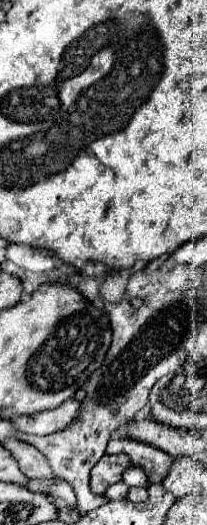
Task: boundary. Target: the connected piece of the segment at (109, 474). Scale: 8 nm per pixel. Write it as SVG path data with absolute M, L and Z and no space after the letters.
M123 454L107 455L92 468L90 488L94 494L104 494L106 486L122 480L122 473L132 464L129 456Z

